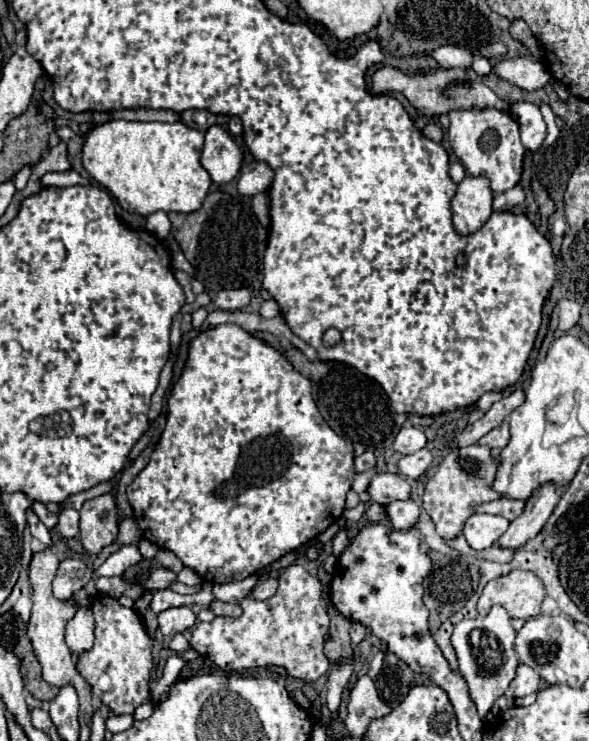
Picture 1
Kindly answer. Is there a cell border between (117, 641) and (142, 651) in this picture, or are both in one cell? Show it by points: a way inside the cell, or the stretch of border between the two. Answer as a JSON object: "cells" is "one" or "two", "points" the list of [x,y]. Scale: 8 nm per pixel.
{"cells":"one","points":[[130,644]]}

